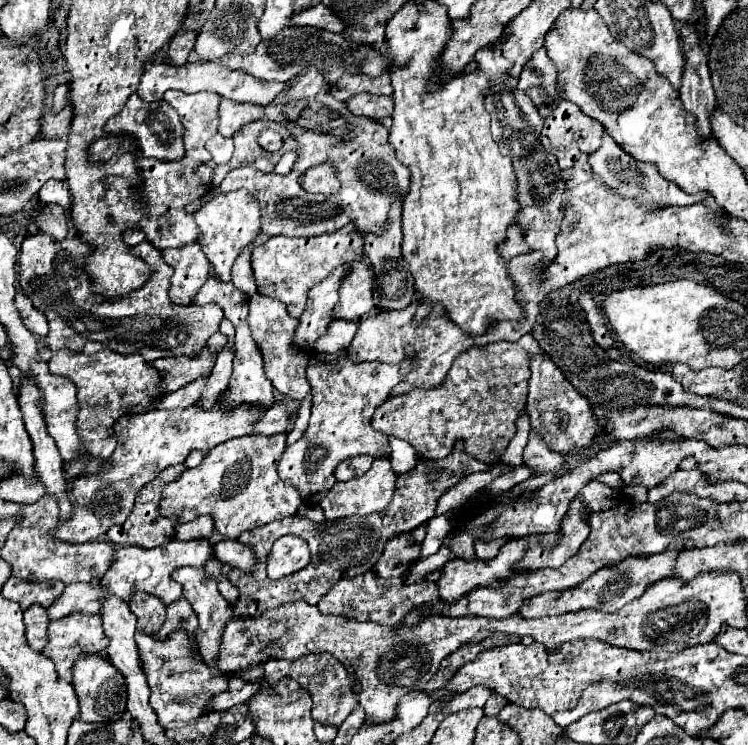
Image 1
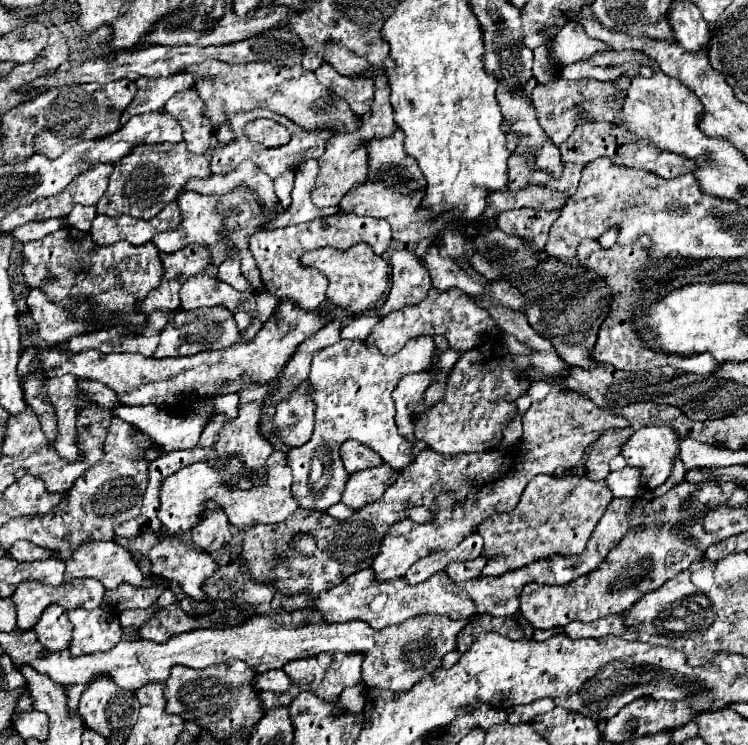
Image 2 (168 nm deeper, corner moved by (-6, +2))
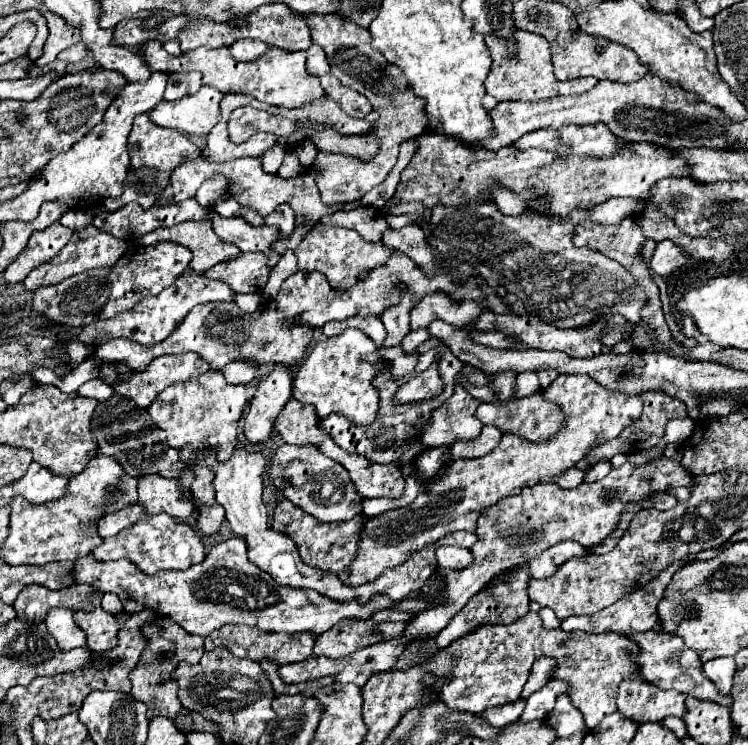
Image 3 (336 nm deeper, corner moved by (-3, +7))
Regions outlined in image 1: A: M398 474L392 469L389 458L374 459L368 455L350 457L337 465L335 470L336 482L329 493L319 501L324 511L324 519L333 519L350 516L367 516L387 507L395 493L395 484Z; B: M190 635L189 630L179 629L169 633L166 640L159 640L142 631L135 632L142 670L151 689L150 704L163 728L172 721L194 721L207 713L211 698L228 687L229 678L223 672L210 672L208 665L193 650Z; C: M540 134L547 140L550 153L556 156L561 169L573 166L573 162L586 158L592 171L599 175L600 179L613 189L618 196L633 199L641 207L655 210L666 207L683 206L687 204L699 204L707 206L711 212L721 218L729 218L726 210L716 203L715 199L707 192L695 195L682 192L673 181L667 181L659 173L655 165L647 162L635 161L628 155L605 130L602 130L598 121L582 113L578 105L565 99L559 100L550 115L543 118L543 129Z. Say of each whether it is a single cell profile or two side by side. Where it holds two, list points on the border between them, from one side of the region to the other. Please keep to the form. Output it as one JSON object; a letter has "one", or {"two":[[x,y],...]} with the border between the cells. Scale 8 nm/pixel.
{"A":{"two":[[374,459],[367,470],[360,476],[336,482]]},"B":"one","C":{"two":[[602,130],[599,146],[585,157]]}}

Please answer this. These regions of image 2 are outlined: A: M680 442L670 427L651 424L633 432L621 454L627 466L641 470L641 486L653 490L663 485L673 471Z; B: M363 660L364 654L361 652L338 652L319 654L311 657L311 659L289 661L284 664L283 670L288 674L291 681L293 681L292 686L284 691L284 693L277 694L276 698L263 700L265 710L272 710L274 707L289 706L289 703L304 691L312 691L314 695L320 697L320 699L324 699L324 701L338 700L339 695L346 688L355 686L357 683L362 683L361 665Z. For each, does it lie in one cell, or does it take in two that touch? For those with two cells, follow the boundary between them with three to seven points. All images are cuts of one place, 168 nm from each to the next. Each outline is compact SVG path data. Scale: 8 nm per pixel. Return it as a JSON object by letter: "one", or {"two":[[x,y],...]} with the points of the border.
{"A":"one","B":"one"}

